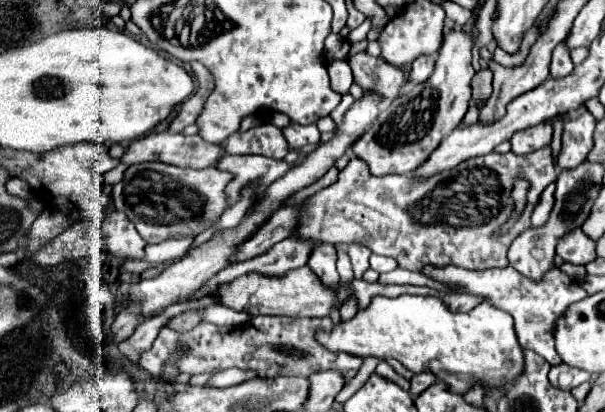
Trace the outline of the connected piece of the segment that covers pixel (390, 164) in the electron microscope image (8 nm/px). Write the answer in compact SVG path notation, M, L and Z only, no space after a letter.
M453 30L445 34L445 42L437 56L435 72L423 84L407 84L401 88L397 100L383 104L377 120L369 126L369 130L353 144L353 156L365 160L373 176L387 174L413 174L423 160L427 160L447 132L455 130L469 108L471 100L471 80L475 70L471 66L471 38Z

